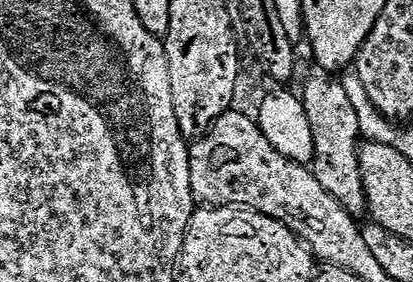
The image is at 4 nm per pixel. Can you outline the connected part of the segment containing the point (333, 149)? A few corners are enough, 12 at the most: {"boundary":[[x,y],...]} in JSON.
{"boundary":[[316,70],[301,98],[317,181],[367,215],[357,113],[334,74]]}

